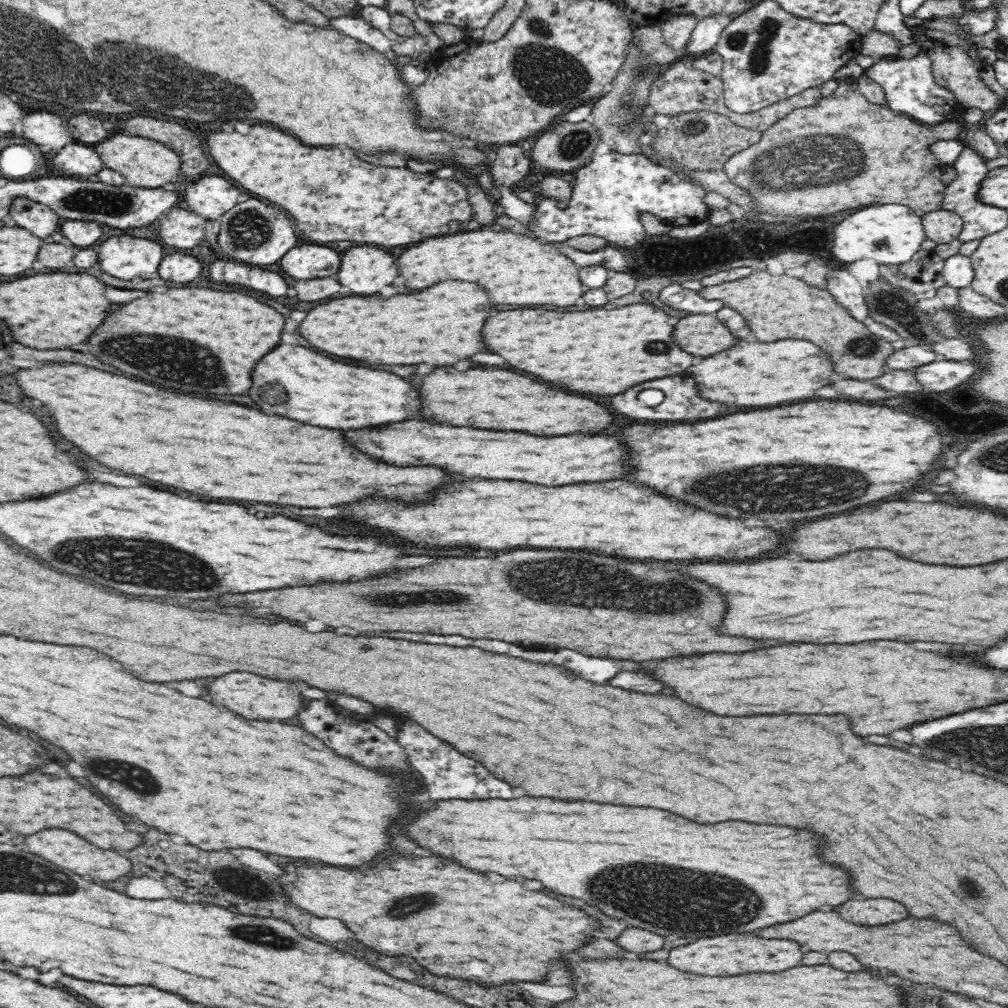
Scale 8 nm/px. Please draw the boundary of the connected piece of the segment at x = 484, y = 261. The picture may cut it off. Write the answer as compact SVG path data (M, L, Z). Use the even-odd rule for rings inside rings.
M476 230L462 232L454 236L438 236L428 238L422 244L416 244L398 256L400 274L406 278L408 288L428 288L444 280L462 280L476 282L484 286L488 300L494 304L518 304L518 306L572 306L585 291L580 283L579 268L568 255L556 250L554 245L540 244L528 236L520 236L514 232L492 232L492 230Z

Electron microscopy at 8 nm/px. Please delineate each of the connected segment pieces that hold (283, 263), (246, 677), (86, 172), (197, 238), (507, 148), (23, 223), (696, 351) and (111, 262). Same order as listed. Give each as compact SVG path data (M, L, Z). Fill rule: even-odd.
M296 246L280 260L280 268L298 280L332 276L340 268L340 256L326 246Z
M230 672L220 678L214 678L208 686L210 696L230 708L232 712L250 718L250 720L280 720L289 722L296 718L302 710L302 694L300 690L290 682L278 682L270 678L262 678L258 674L244 674L244 672Z
M74 142L58 150L58 154L54 156L54 166L60 168L60 172L64 170L72 176L90 176L98 174L105 167L100 160L94 148Z
M172 208L158 223L160 226L160 238L176 248L196 248L205 238L204 223L207 220L198 214L182 208Z
M520 143L514 145L500 145L497 158L491 162L493 186L498 188L507 185L514 194L519 190L518 184L528 176L531 159L522 149Z
M23 196L12 198L10 204L9 216L12 220L42 241L50 240L50 236L59 231L61 219L45 204Z
M714 314L686 315L674 322L674 342L692 356L712 356L737 343L730 329Z
M114 236L100 244L98 262L100 268L116 278L152 278L162 260L162 246L132 236Z

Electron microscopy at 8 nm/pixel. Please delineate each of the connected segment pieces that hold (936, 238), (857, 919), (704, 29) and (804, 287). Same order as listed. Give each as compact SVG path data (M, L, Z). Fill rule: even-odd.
M938 210L921 217L925 238L936 244L944 244L958 239L961 234L962 218L952 211Z
M870 898L870 900L848 900L844 902L838 912L842 918L854 922L854 924L866 924L866 926L878 926L888 924L896 920L904 920L908 912L902 904L886 898Z
M714 15L701 18L686 43L682 55L702 56L712 52L720 38L720 34L732 21L731 17Z
M762 270L732 282L702 287L696 293L706 300L722 300L724 307L738 311L760 342L800 338L816 342L816 346L832 358L836 368L834 372L844 378L878 378L888 371L884 362L895 351L892 343L872 335L864 323L852 318L848 310L834 302L826 290L812 288L804 280L784 272L776 275Z

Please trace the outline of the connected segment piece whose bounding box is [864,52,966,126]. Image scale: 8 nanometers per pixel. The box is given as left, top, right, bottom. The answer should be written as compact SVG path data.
M924 52L911 59L878 58L876 64L865 69L864 73L884 89L884 100L893 111L912 117L918 123L933 126L946 120L956 121L958 116L964 116L966 112L964 107L956 103L954 94L935 82L932 61Z

